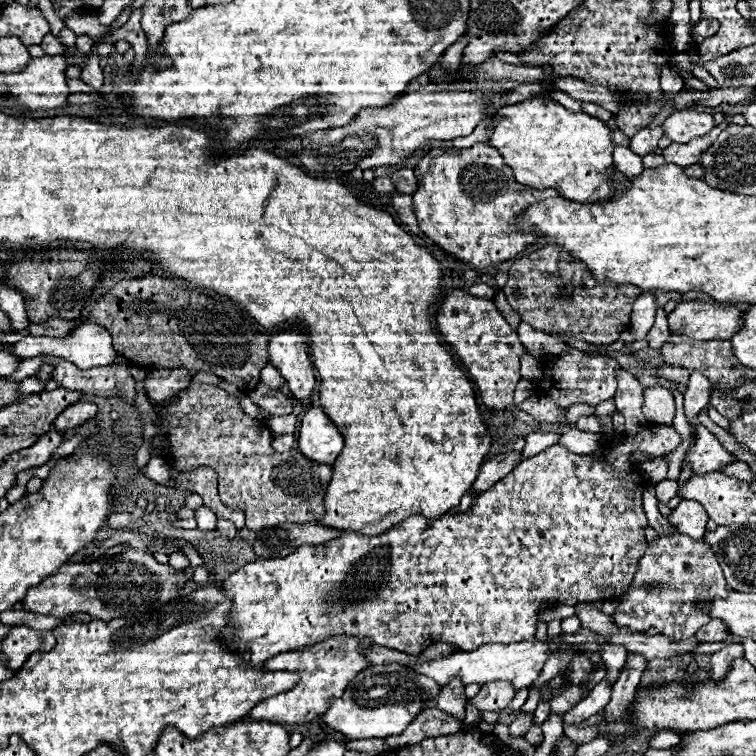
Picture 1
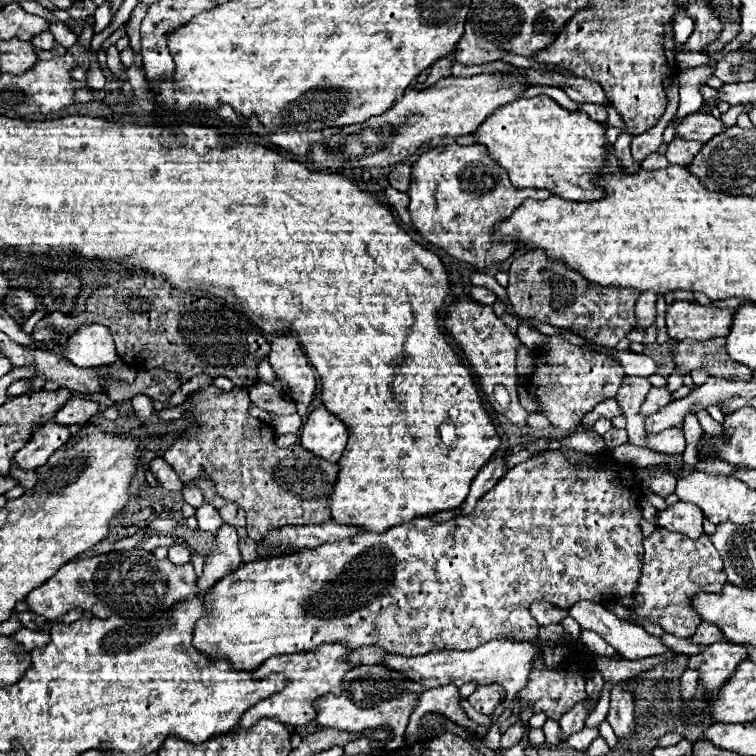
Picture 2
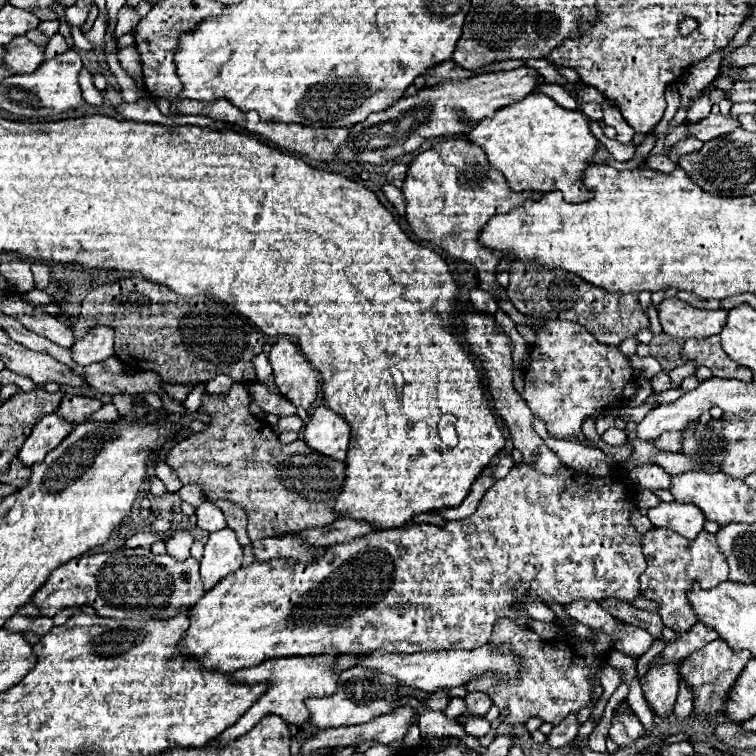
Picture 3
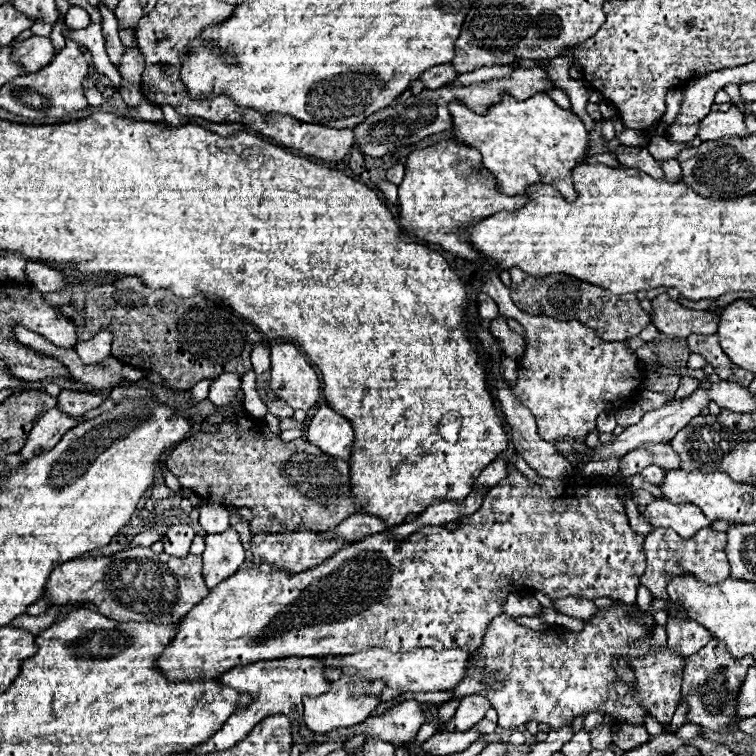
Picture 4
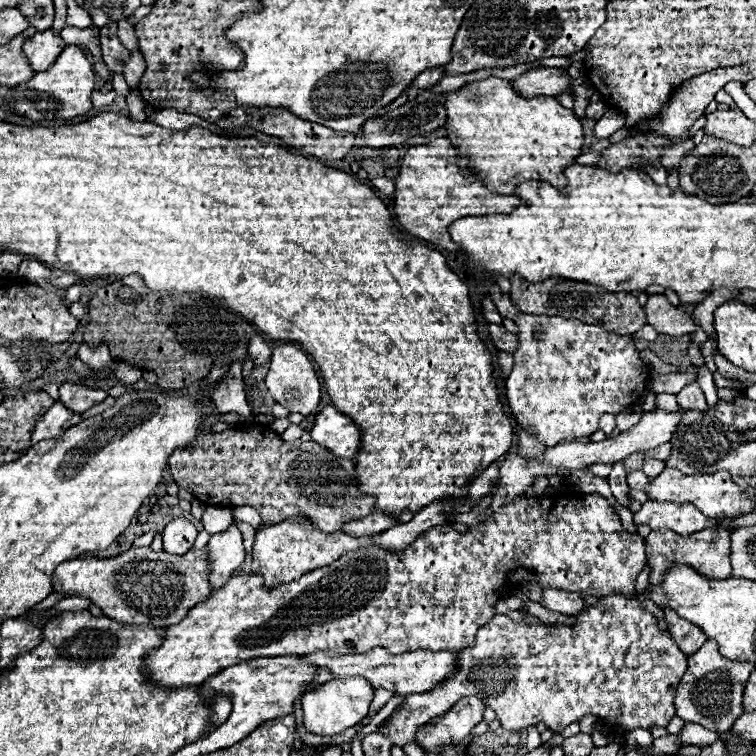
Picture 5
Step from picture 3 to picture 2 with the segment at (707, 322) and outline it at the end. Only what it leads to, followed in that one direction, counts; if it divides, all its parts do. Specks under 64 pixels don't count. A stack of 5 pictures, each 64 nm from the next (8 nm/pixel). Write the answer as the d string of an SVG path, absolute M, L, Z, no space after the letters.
M694 300L674 302L666 310L666 328L670 338L682 340L710 340L710 338L726 338L732 328L734 308L716 308L702 306Z

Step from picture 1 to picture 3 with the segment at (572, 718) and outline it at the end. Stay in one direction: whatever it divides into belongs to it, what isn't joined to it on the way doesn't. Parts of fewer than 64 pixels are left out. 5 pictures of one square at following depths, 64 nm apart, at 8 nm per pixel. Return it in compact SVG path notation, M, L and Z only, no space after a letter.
M568 716L568 720L562 720L554 732L548 736L546 744L550 748L562 748L562 746L568 746L572 744L572 740L578 736L578 730L580 730L580 722L578 722L578 716Z

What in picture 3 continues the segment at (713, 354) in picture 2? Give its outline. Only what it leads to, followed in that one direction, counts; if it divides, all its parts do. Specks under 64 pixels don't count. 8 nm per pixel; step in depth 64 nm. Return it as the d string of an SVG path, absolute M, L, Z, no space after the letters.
M718 334L704 340L686 340L682 358L684 364L696 362L696 366L710 368L716 378L736 378L742 382L752 382L752 372L726 356Z

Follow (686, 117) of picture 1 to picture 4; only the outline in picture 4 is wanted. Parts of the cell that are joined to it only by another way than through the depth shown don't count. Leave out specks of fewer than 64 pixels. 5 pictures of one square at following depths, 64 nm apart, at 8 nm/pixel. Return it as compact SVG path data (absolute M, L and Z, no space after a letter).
M734 106L728 112L710 112L698 128L698 136L702 140L718 140L718 138L730 138L730 136L748 136L746 124L742 120L742 112L738 112Z

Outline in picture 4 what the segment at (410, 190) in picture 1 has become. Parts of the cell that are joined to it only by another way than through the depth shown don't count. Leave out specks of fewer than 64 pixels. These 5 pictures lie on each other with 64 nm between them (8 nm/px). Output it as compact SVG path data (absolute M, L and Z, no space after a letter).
M396 164L396 166L392 166L390 170L386 170L386 180L388 182L392 182L392 184L396 184L396 186L400 186L402 184L402 180L404 180L404 164Z

